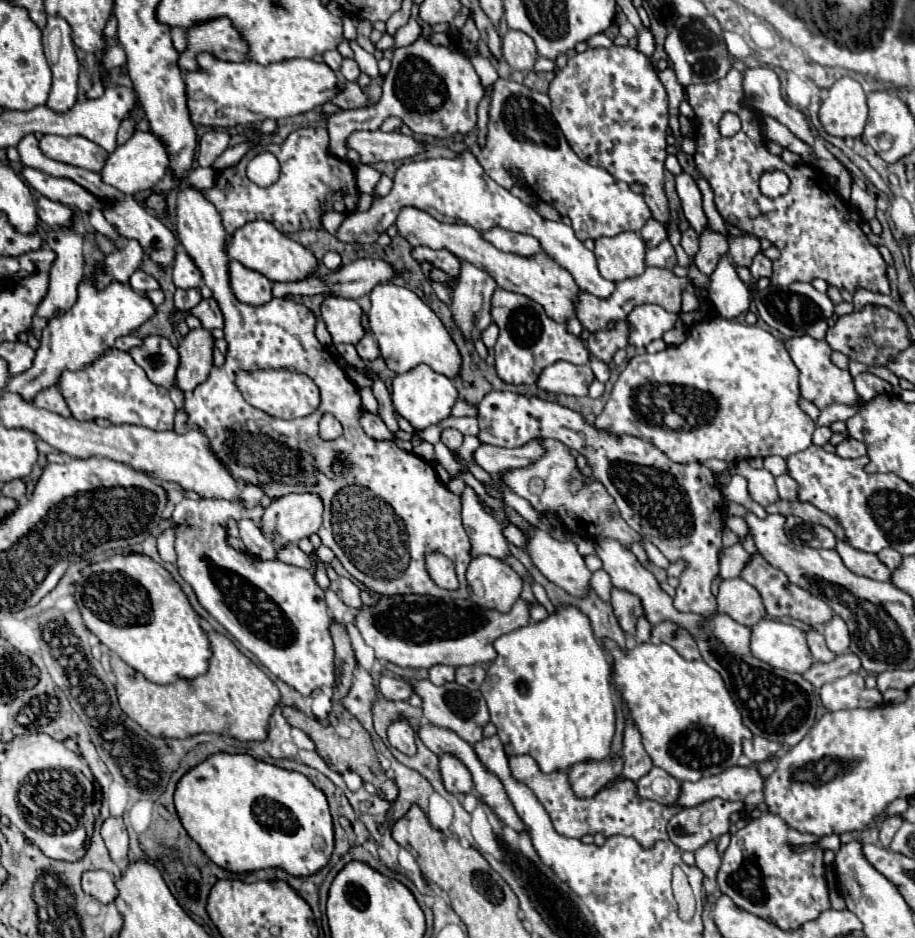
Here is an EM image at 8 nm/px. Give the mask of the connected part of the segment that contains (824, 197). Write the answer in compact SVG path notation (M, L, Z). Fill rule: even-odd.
M732 68L726 78L710 82L710 84L690 86L690 88L686 88L686 94L688 94L690 106L694 108L694 114L700 120L696 134L694 134L694 138L696 138L694 162L714 190L714 202L716 202L718 212L722 214L722 218L726 222L740 228L742 232L768 238L782 254L780 260L774 262L771 284L786 286L786 284L792 284L792 282L812 282L814 278L822 278L828 284L832 284L836 288L846 288L850 292L854 292L858 286L862 286L862 288L868 288L868 290L874 290L874 292L890 294L890 286L888 286L888 280L886 280L886 262L882 260L878 248L872 246L868 242L866 234L862 232L858 212L836 194L836 188L830 184L830 178L826 174L822 174L820 170L814 170L814 168L804 166L804 164L802 166L788 166L780 156L774 156L774 154L768 152L768 148L762 140L760 118L754 112L750 112L750 108L746 108L744 102L742 102L742 98L744 98L742 74L738 70ZM724 112L734 112L742 120L742 130L738 134L734 134L732 138L722 138L718 128L716 128L716 124L718 124L718 120L722 118ZM764 170L786 172L788 178L790 178L790 190L784 196L778 196L778 198L762 196L760 190L758 190L758 178Z

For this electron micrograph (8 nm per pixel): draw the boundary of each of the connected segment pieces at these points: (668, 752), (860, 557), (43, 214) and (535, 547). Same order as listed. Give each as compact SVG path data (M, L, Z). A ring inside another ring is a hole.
M604 640L604 646L614 658L614 682L642 734L642 744L654 766L666 770L680 782L696 782L704 776L714 776L736 766L738 758L742 756L742 740L752 738L752 732L742 724L742 716L716 670L712 670L704 660L682 658L668 644L656 646L652 642L644 642L632 650L626 650L624 654L612 640Z
M838 542L836 552L840 554L842 562L858 576L866 576L872 580L880 580L880 582L890 582L890 568L886 568L886 564L882 564L878 560L876 554L870 552L862 552L852 548L848 542Z
M40 196L36 204L38 204L40 220L46 222L50 228L70 228L70 220L74 220L74 210L70 206L52 202L44 196Z
M534 528L532 536L528 536L528 554L550 582L564 588L576 600L588 596L592 572L586 568L574 542L558 542L548 532Z

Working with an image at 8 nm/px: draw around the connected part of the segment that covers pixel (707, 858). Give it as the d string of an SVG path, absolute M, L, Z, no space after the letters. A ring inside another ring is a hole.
M708 842L706 846L698 848L694 856L696 856L696 866L700 866L700 870L704 872L706 898L714 898L716 896L716 872L722 860L716 852L716 842Z

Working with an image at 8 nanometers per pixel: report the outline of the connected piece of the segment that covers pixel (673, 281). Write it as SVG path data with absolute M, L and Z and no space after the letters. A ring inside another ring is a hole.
M646 268L642 276L616 282L616 292L610 296L610 300L600 300L596 296L590 296L590 294L582 292L580 298L578 298L578 320L590 332L596 332L596 330L604 330L610 320L616 322L616 320L626 318L638 304L658 304L666 312L676 312L678 314L684 290L690 292L690 294L706 298L706 288L698 288L688 276L680 278L672 270L666 270L666 268Z

